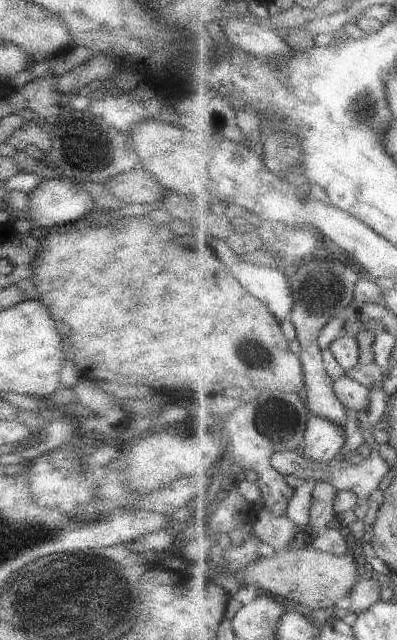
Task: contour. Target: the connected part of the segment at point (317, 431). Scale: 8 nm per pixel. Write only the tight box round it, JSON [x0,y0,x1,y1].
[302,414,348,463]

